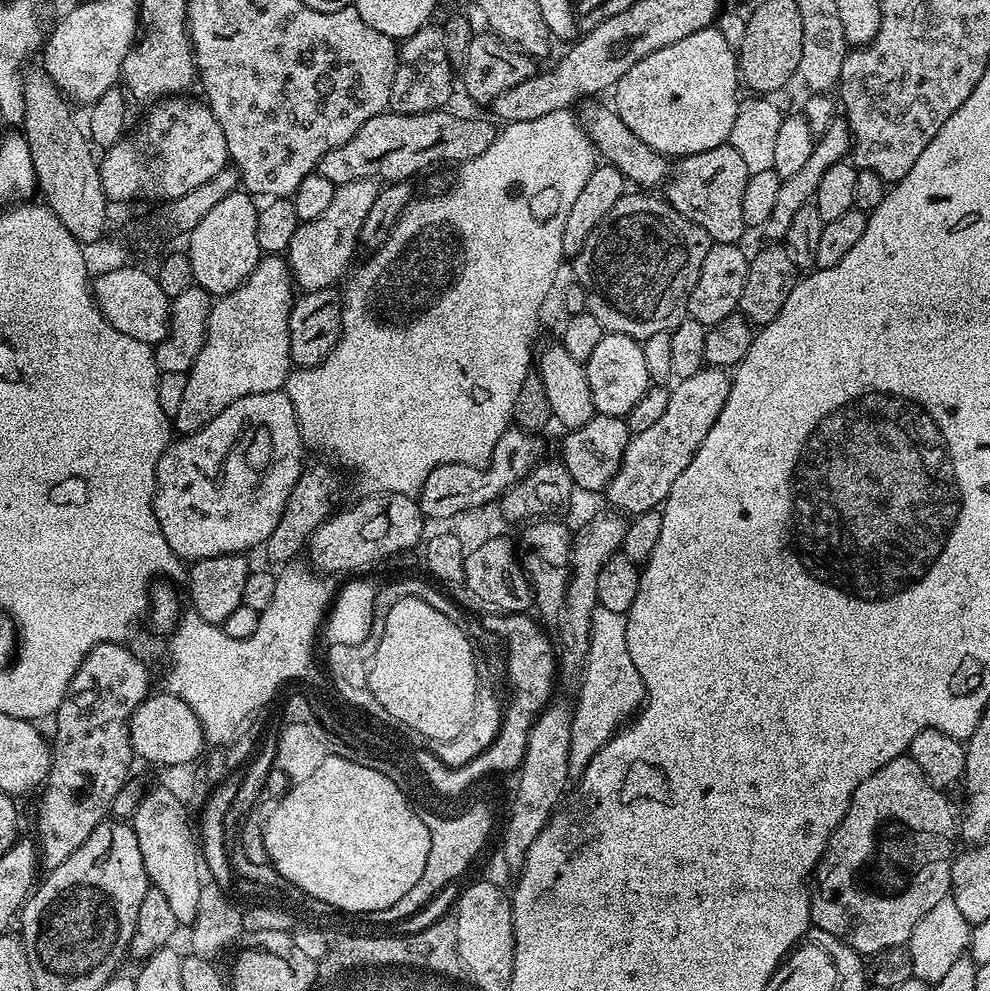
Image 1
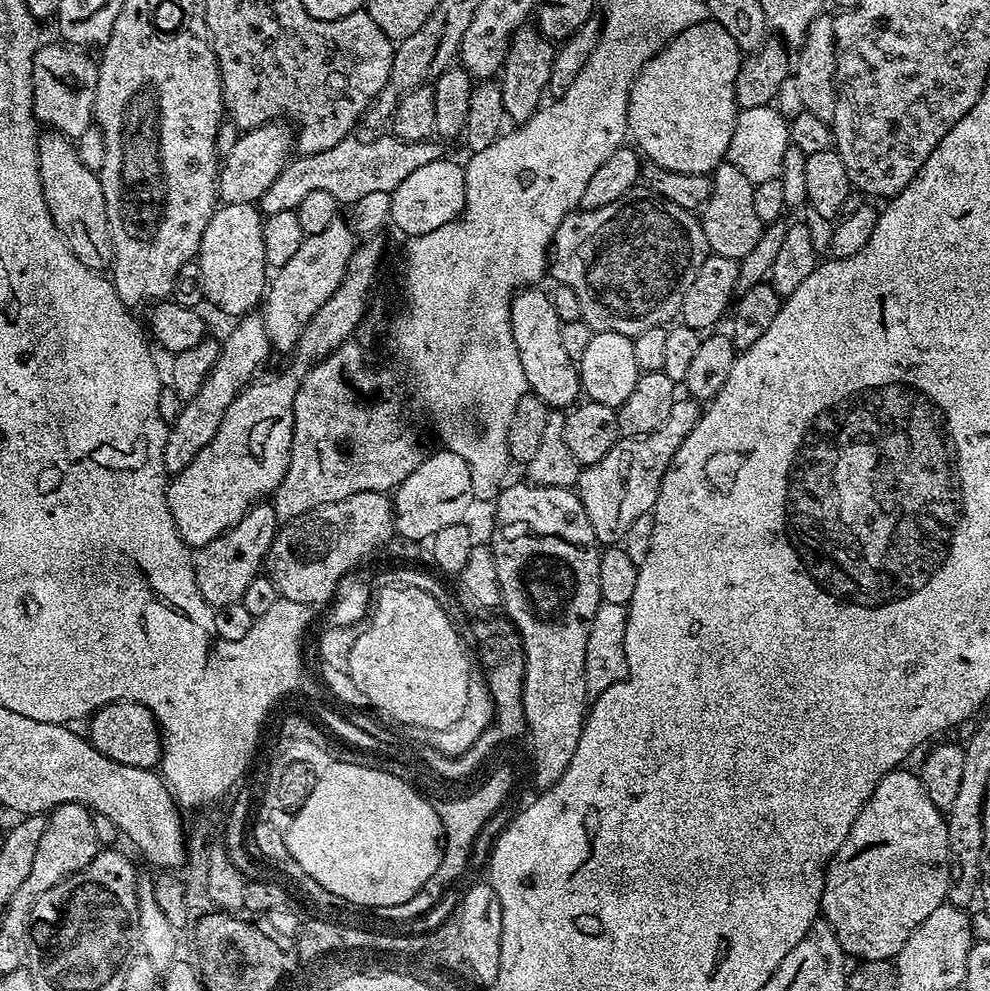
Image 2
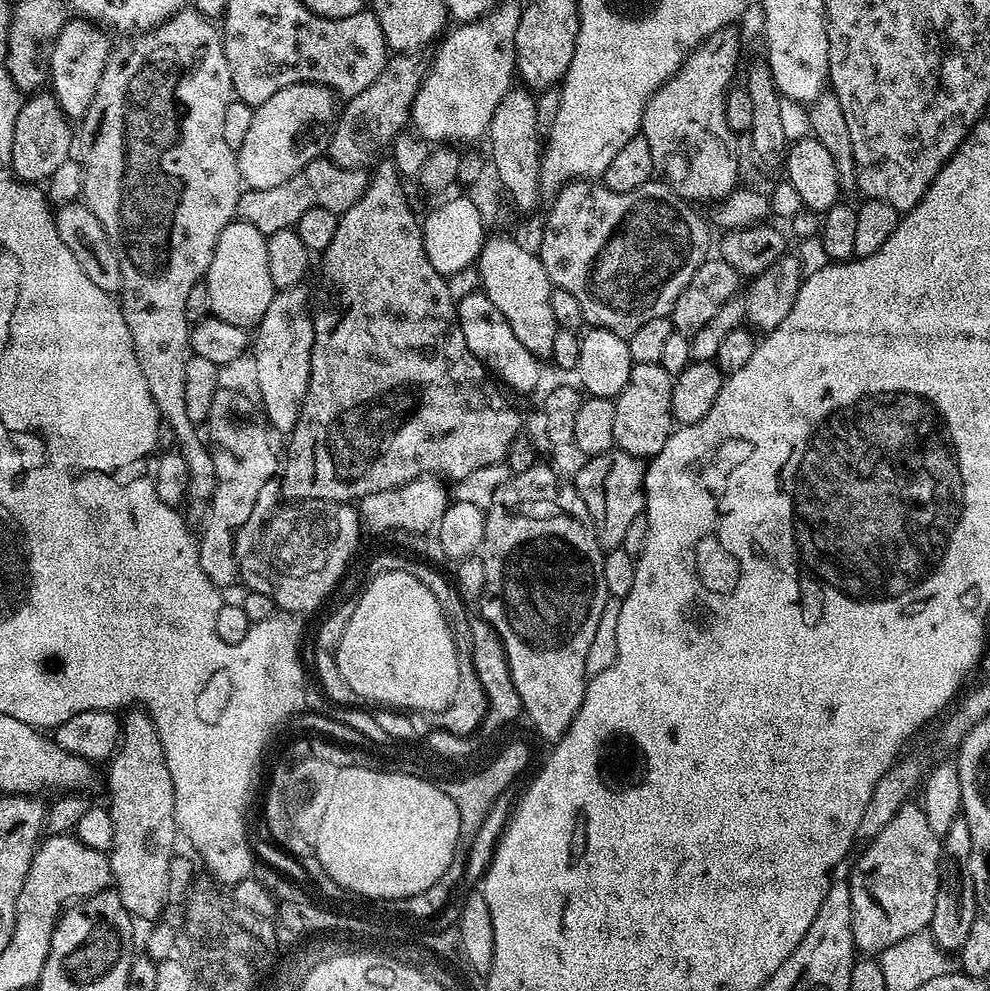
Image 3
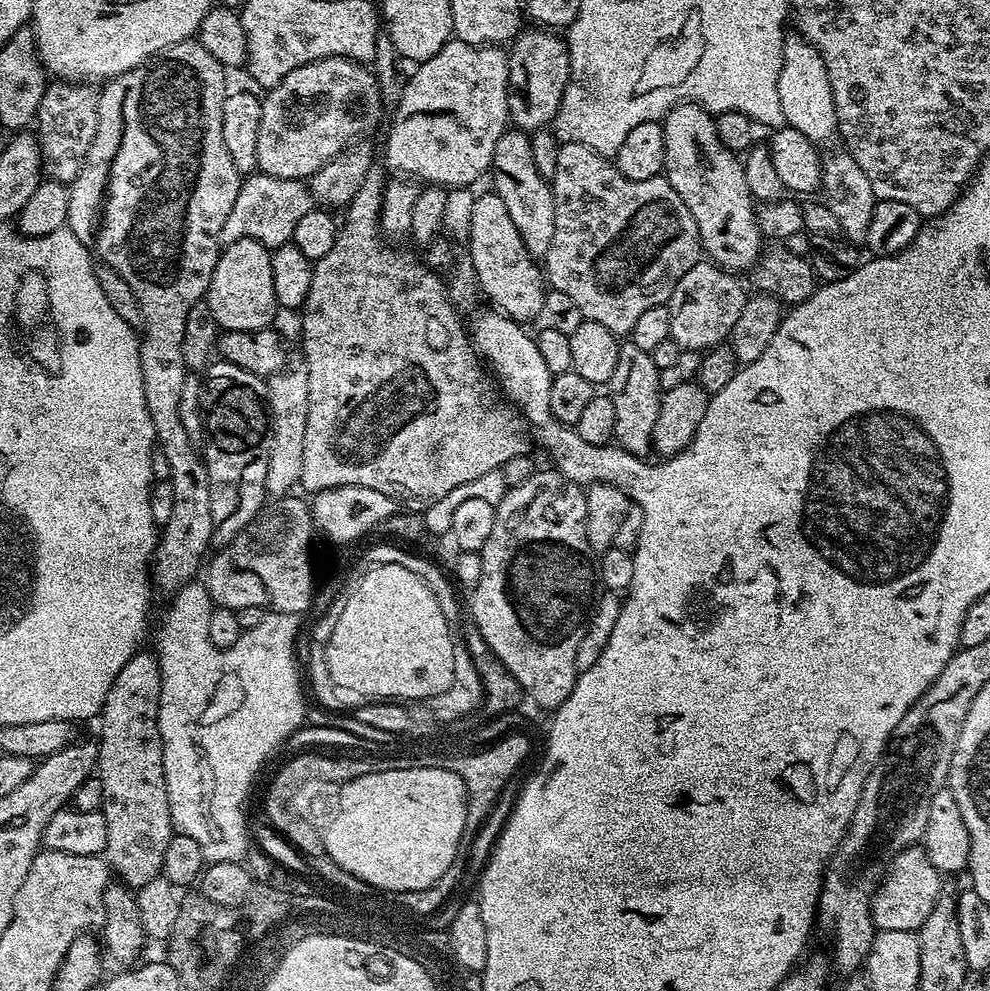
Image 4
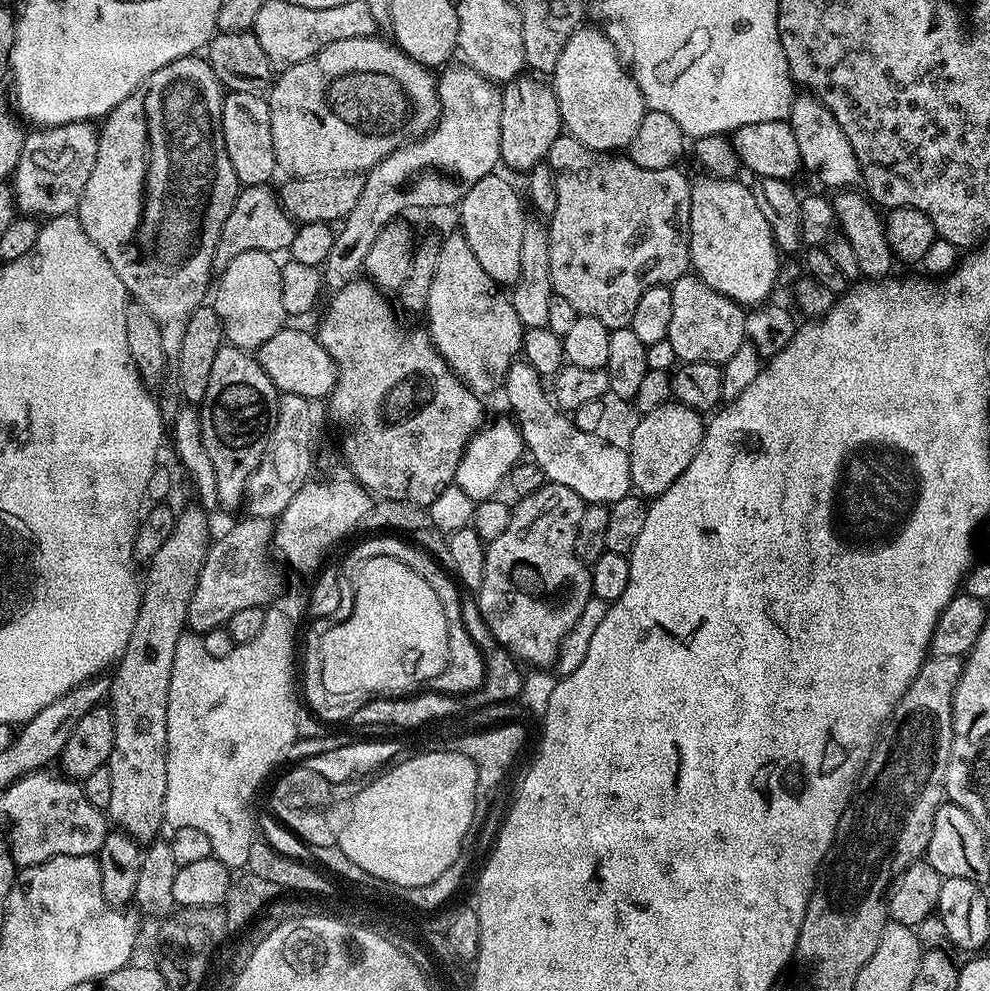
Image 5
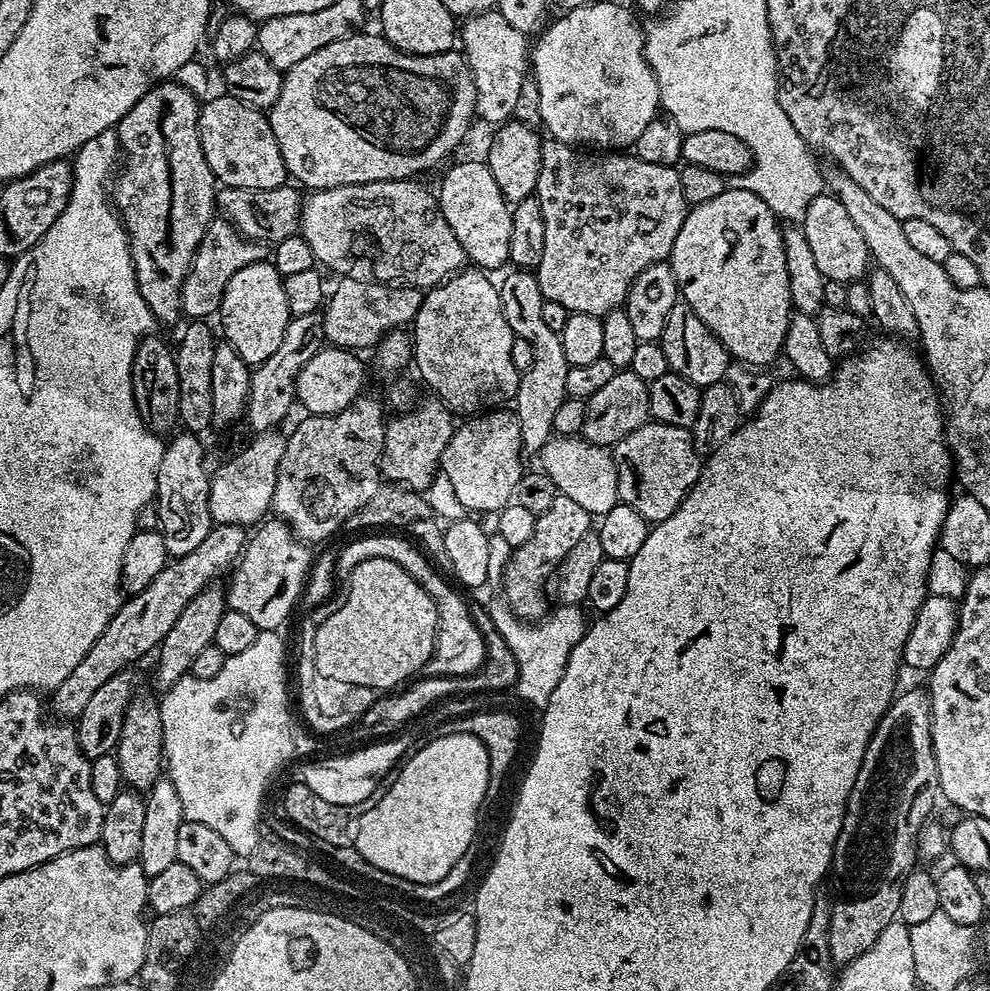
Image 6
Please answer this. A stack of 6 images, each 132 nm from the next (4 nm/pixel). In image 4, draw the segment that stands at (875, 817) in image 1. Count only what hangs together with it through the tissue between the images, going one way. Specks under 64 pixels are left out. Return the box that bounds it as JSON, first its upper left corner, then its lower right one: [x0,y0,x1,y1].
[872,846,942,932]

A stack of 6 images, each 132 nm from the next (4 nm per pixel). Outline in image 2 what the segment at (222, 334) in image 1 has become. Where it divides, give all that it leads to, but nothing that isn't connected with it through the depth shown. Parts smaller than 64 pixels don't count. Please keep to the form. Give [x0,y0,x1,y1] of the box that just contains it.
[164,314,274,473]

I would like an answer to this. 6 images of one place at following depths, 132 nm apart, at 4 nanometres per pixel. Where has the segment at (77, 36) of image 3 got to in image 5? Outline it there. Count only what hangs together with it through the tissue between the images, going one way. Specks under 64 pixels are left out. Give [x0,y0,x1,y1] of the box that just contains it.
[10,122,98,218]

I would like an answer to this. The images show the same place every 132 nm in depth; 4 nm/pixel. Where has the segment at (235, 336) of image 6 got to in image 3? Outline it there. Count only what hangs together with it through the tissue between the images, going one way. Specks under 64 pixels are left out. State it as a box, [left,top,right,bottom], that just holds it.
[203,218,274,330]

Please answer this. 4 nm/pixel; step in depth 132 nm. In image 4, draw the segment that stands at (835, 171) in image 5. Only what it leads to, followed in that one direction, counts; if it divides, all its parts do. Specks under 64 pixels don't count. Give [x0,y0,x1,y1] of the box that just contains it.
[778,34,837,146]

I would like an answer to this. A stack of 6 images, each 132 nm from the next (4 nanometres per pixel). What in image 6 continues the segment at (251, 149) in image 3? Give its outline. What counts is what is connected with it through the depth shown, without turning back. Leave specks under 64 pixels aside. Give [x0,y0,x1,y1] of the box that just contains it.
[267,35,476,189]

